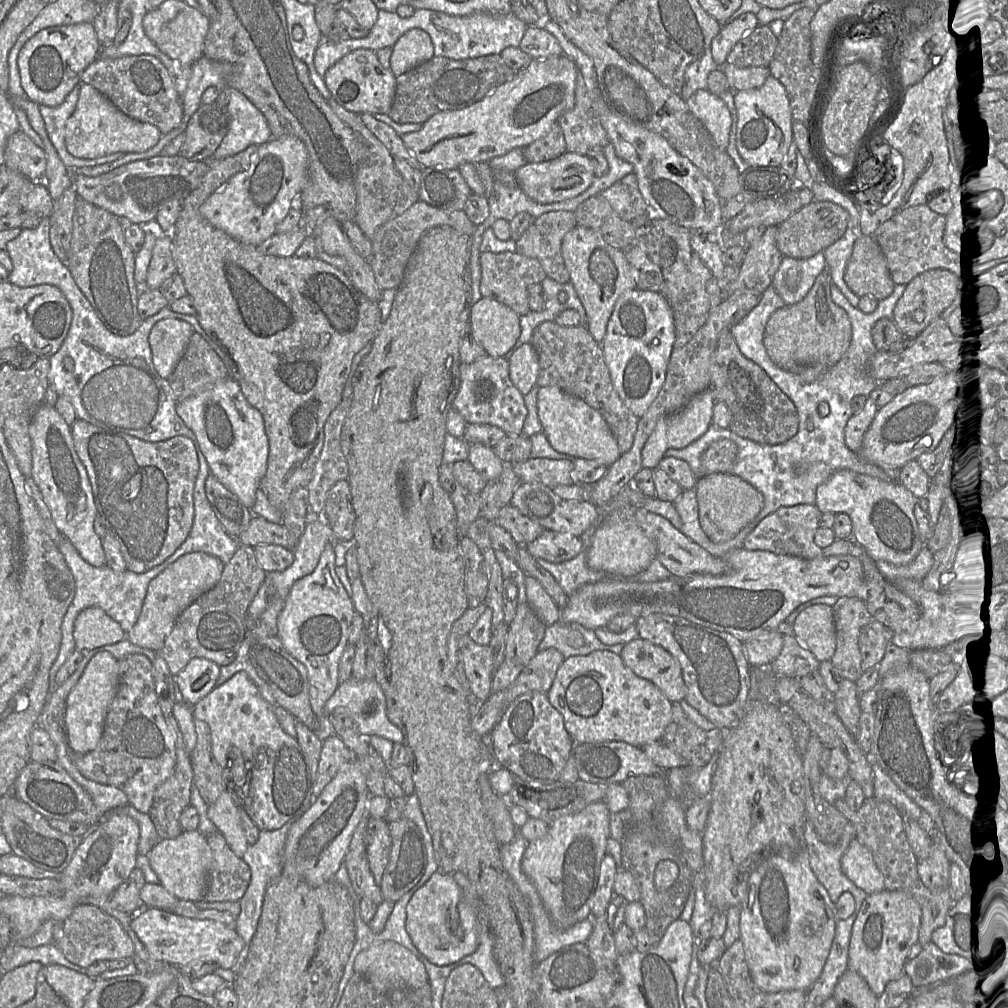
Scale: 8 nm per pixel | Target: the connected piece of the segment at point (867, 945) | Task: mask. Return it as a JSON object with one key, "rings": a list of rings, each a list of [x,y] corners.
{"rings":[[[884,890],[864,900],[851,931],[848,969],[857,972],[876,996],[903,973],[908,953],[918,942],[921,915],[919,904],[903,891]]]}

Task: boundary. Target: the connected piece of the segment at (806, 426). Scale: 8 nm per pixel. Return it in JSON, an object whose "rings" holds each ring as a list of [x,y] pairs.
{"rings":[[[831,283],[831,298],[847,312],[852,326],[852,337],[842,358],[828,369],[820,379],[811,383],[803,382],[795,371],[784,370],[777,366],[766,352],[763,335],[767,321],[777,309],[786,305],[772,285],[768,286],[763,292],[759,303],[741,321],[731,327],[730,331],[741,353],[759,365],[794,403],[799,418],[798,431],[784,443],[767,445],[738,436],[718,425],[710,424],[707,431],[688,446],[681,449],[668,449],[664,453],[665,457],[683,459],[698,478],[701,455],[714,441],[723,438],[729,439],[737,446],[737,456],[729,473],[750,483],[764,497],[764,505],[752,522],[742,528],[733,539],[713,543],[700,526],[696,488],[683,490],[682,494],[672,503],[682,520],[680,531],[684,535],[712,556],[723,558],[731,550],[743,547],[742,542],[744,542],[745,537],[764,517],[778,508],[814,504],[818,486],[837,471],[852,470],[881,480],[897,480],[897,477],[891,472],[884,471],[879,466],[865,460],[859,453],[850,450],[845,444],[844,429],[847,421],[853,415],[851,400],[857,395],[869,396],[878,386],[878,381],[869,372],[871,359],[877,351],[872,339],[872,328],[881,318],[892,319],[896,303],[903,295],[905,288],[905,284],[895,284],[892,294],[880,300],[872,313],[864,313],[853,307],[839,288]]]}

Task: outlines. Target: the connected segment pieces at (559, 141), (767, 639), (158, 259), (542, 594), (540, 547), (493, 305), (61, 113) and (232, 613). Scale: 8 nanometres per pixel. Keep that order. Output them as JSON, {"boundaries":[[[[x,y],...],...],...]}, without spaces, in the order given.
{"boundaries":[[[[558,121],[552,125],[545,136],[523,148],[523,155],[527,163],[553,160],[565,152],[566,142]]],[[[783,622],[768,634],[743,643],[749,665],[751,667],[768,667],[780,654],[786,635],[794,635],[793,624]]],[[[165,234],[157,238],[153,247],[146,277],[146,289],[159,289],[161,284],[175,273],[171,235]]],[[[526,575],[525,586],[527,603],[538,618],[546,626],[559,622],[561,609],[558,608],[540,582],[534,577]]],[[[545,530],[525,548],[535,559],[562,563],[580,554],[583,544],[577,536]]],[[[483,297],[472,306],[470,332],[487,355],[504,357],[520,337],[520,316],[505,304]]],[[[78,83],[67,95],[62,104],[56,107],[39,105],[40,114],[44,120],[48,136],[55,147],[60,159],[70,170],[78,168],[92,167],[105,163],[111,163],[121,158],[124,153],[116,152],[94,159],[83,159],[72,156],[65,145],[65,126],[74,110],[74,95],[80,90]]],[[[240,545],[224,566],[218,583],[178,616],[163,648],[159,651],[174,676],[193,658],[205,658],[220,667],[235,660],[247,636],[248,608],[265,580],[266,572],[256,559],[254,547]]]]}

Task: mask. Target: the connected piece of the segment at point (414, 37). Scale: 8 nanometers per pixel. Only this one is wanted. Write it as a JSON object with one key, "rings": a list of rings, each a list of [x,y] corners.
{"rings":[[[420,28],[405,32],[392,46],[390,70],[397,77],[434,57],[429,34]]]}

